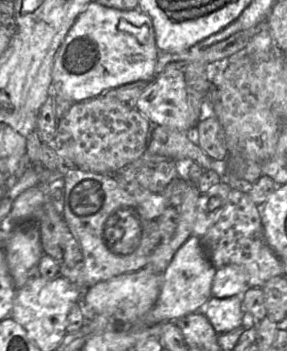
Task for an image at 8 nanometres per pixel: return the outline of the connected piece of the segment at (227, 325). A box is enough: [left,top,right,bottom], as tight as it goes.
[203,295,245,334]

